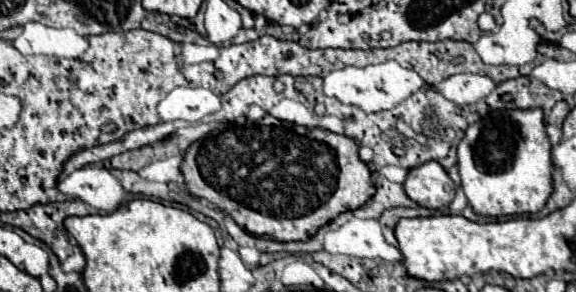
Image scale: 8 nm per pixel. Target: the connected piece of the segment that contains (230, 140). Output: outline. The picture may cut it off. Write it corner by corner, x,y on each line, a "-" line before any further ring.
272,115
254,123
216,129
194,141
184,151
180,173
184,175
184,185
190,195
214,203
244,231
280,243
310,239
322,225
330,223
344,211
362,207
374,195
370,169
358,159
358,145
354,139
324,129
298,127

